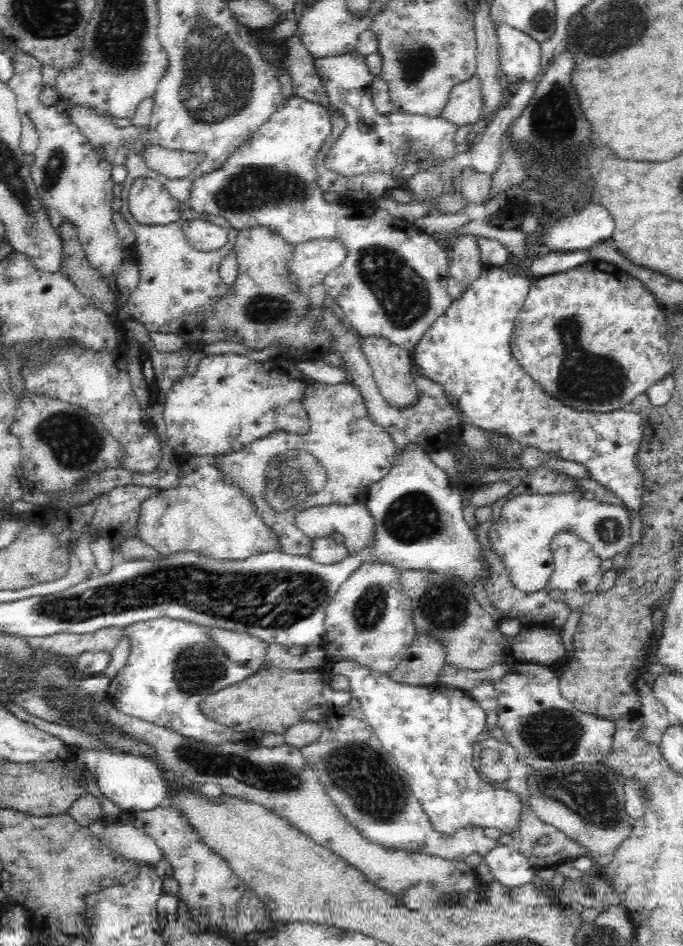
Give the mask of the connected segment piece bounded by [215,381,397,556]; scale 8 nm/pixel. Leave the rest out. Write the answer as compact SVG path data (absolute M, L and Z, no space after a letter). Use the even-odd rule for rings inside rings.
M312 381L307 391L304 400L310 427L307 433L272 432L266 438L247 444L241 451L222 455L215 460L215 467L226 484L240 489L240 493L250 499L256 516L276 535L278 550L292 556L308 555L313 545L313 539L296 526L296 516L300 512L322 505L364 503L372 484L388 474L397 453L396 443L392 441L390 433L370 419L360 389L350 383L324 384Z

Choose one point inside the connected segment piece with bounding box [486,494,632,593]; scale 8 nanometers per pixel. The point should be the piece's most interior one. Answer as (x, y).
(521, 536)

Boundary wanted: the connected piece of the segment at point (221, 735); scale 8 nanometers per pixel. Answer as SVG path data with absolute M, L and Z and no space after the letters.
M157 618L128 626L123 629L123 635L132 637L132 648L124 668L121 668L110 681L106 697L113 706L116 706L123 714L164 728L172 728L173 731L194 739L214 744L231 740L234 730L209 721L200 713L200 702L206 696L219 692L220 689L242 683L243 680L254 676L256 669L246 668L229 659L227 654L213 643L210 631L206 631L202 625L190 624L182 620Z

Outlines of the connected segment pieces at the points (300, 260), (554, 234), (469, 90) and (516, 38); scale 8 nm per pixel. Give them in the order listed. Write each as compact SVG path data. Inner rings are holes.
M320 238L296 244L294 256L289 264L289 272L293 282L304 291L323 281L346 260L347 247L340 238Z
M596 202L579 208L573 217L555 219L541 226L537 238L551 252L588 251L594 244L611 239L615 228L612 214Z
M471 76L452 87L442 118L456 126L472 126L482 118L484 97L482 97L482 79Z
M508 23L496 26L496 36L499 70L504 74L505 85L517 89L522 83L535 79L541 70L541 44L528 33Z

